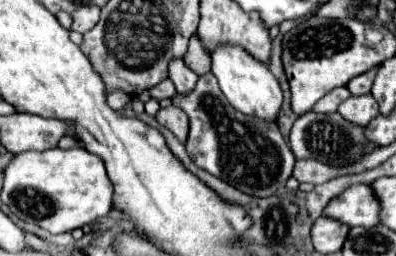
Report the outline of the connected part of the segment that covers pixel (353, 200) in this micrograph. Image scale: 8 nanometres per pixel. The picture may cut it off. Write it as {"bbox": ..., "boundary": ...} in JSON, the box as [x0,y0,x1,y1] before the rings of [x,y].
{"bbox":[325,184,379,228],"boundary":[[[355,184],[327,204],[325,216],[349,226],[373,228],[379,224],[379,200],[375,200],[375,192],[371,192],[369,186]]]}

